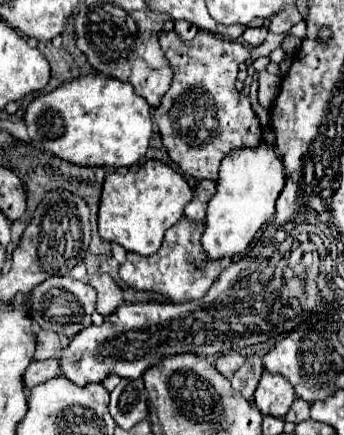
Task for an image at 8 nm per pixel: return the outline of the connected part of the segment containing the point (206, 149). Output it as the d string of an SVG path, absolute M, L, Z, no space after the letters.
M174 30L172 32L160 32L158 34L158 42L174 70L174 80L170 90L162 96L160 106L154 112L154 122L158 124L160 130L160 138L162 144L168 150L168 156L174 164L178 164L178 168L196 178L196 180L218 180L218 166L220 160L230 154L236 148L256 148L258 142L262 142L262 126L260 120L256 116L256 112L252 110L249 95L243 95L236 90L236 74L238 74L238 64L256 56L268 56L272 50L280 48L282 40L286 38L286 34L268 34L268 40L260 46L260 48L250 48L244 46L236 40L228 40L228 38L220 38L214 36L212 32L198 32L194 36L194 40L184 42Z

